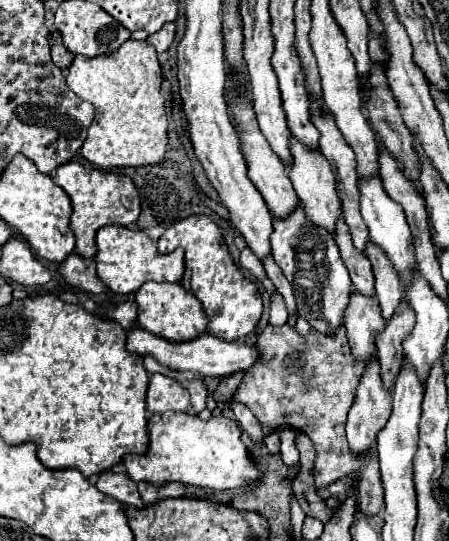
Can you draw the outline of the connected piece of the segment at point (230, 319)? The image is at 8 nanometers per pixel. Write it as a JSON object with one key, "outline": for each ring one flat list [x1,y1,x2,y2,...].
{"outline":[[191,215,183,221,177,221,157,241,157,249,159,253,171,253,177,247,185,249,187,269,183,277,183,287,203,303,203,309,209,317,207,333,225,341,237,341,251,333,263,313,261,293,257,285,247,279,233,263,221,227,205,215]]}

